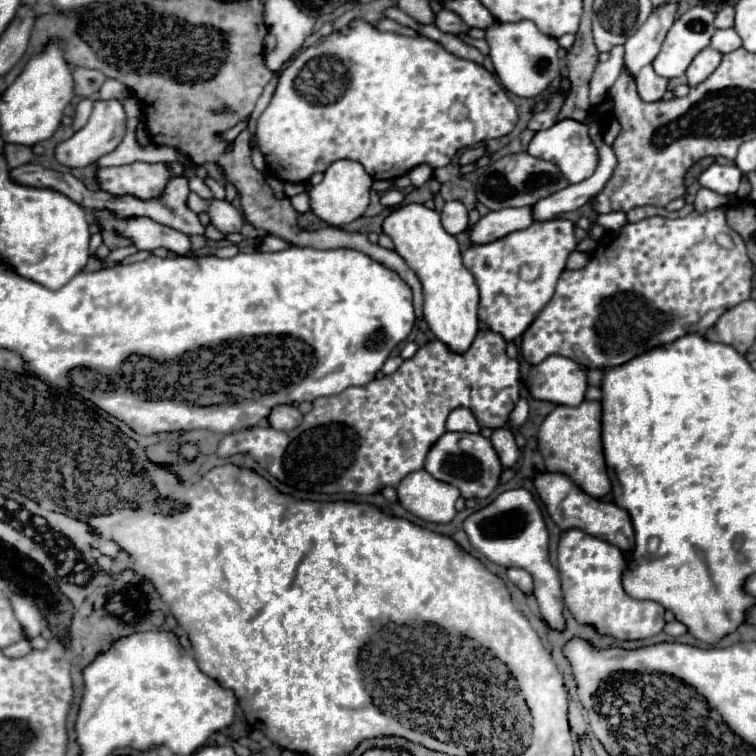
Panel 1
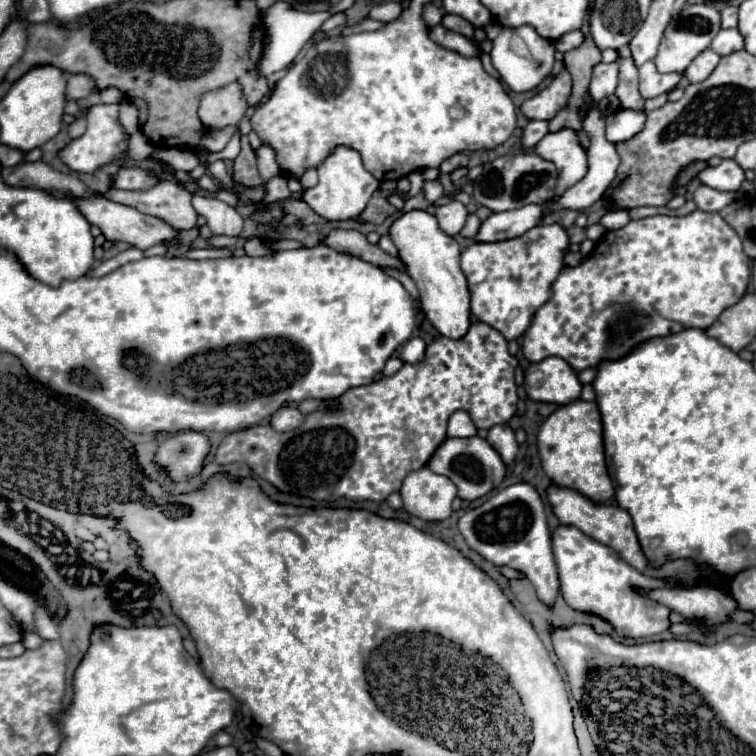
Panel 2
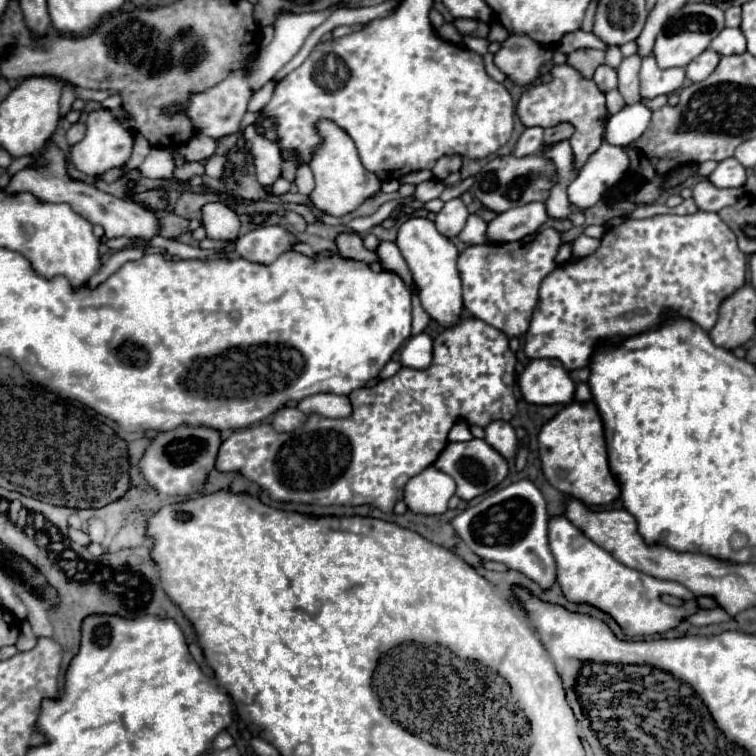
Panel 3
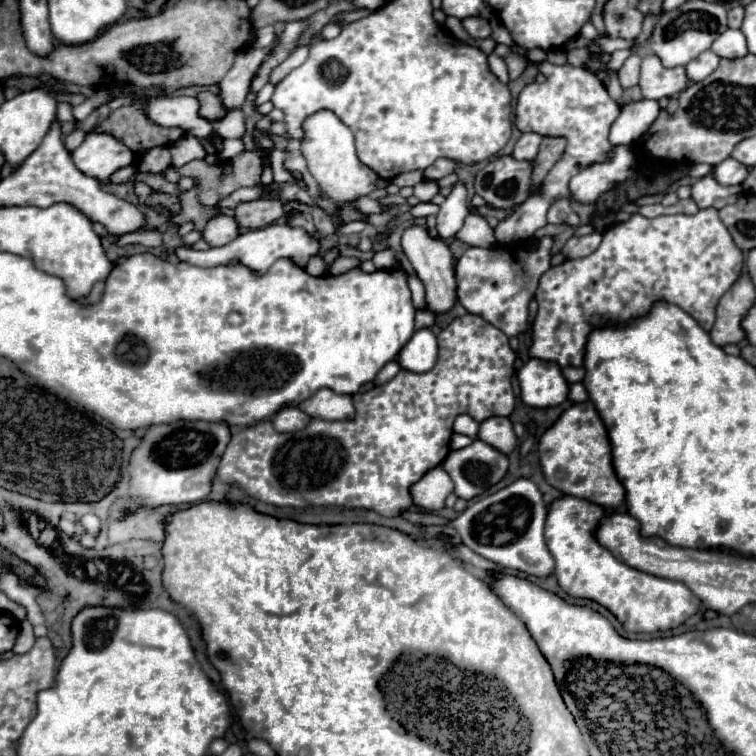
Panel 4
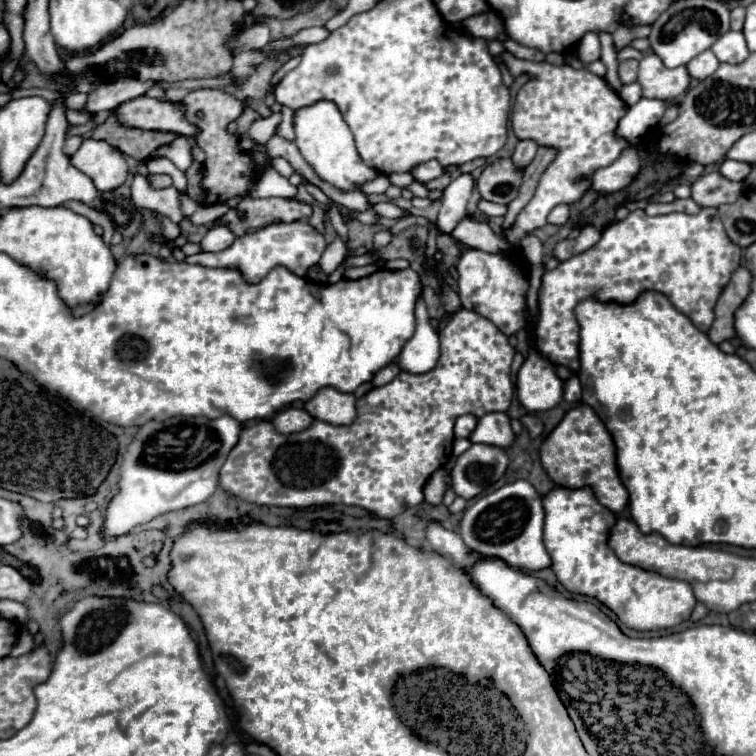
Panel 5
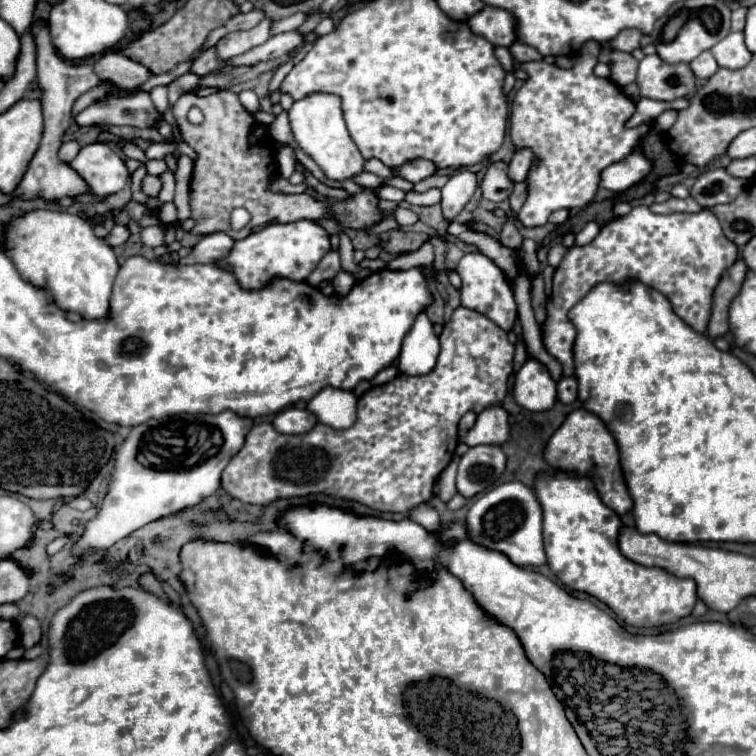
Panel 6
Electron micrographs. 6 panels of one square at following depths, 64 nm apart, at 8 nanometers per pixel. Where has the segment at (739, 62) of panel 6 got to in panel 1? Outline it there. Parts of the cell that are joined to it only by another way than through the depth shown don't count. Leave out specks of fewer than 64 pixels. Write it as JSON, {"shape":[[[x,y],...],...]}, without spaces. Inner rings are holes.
{"shape":[[[728,28],[728,30],[718,30],[718,32],[714,34],[710,46],[712,46],[714,50],[718,50],[720,54],[728,54],[728,52],[732,52],[732,50],[738,50],[738,48],[742,46],[742,40],[740,40],[740,36],[738,36],[732,28]]]}

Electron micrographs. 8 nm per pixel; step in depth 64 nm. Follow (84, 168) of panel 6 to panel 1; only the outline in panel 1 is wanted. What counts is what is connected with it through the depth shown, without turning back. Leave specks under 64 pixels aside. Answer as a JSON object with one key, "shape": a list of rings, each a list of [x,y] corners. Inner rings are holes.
{"shape":[[[98,100],[94,102],[94,110],[90,114],[88,124],[76,132],[70,140],[56,146],[56,160],[68,168],[86,168],[94,164],[100,156],[110,154],[126,134],[126,114],[118,100]]]}

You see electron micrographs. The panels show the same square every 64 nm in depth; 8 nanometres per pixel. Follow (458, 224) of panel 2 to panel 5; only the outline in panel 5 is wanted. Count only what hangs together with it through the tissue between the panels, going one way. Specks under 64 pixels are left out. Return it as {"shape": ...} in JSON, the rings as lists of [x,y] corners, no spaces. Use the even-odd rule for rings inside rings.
{"shape":[[[460,174],[454,178],[446,188],[442,196],[442,208],[438,214],[438,228],[444,234],[450,234],[454,226],[466,216],[466,204],[474,190],[474,178],[472,174]]]}

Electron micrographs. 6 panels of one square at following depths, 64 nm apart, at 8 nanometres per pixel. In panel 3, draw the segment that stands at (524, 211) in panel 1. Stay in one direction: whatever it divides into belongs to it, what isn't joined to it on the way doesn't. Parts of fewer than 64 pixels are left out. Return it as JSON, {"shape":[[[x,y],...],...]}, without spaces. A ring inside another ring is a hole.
{"shape":[[[528,202],[520,208],[498,214],[488,224],[488,236],[492,242],[516,242],[536,234],[546,220],[548,216],[544,202]]]}

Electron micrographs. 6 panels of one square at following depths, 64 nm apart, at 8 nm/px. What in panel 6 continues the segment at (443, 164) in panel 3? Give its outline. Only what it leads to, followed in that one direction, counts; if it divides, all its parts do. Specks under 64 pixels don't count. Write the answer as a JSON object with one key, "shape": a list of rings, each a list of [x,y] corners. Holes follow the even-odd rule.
{"shape":[[[418,158],[418,160],[410,160],[410,162],[406,162],[406,164],[398,166],[398,168],[392,168],[392,172],[394,172],[398,178],[404,178],[404,180],[416,184],[416,182],[432,176],[432,174],[436,172],[436,168],[434,168],[434,164],[432,164],[430,160]]]}

